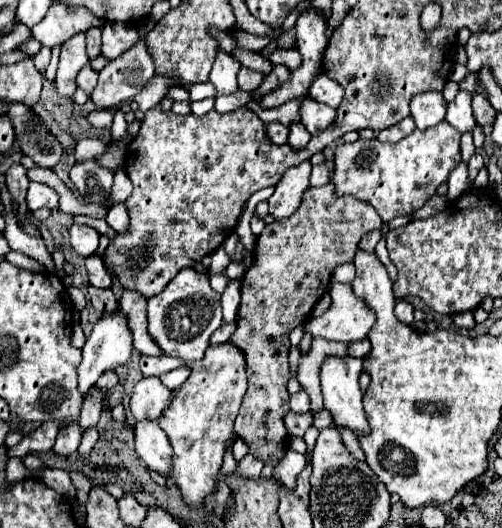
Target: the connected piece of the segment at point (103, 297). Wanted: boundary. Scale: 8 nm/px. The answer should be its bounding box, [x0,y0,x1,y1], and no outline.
[88,285,118,311]

